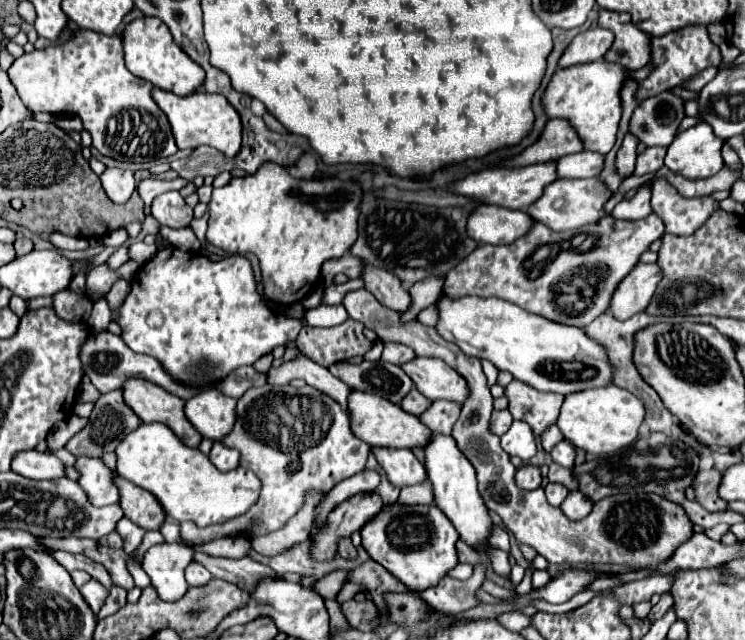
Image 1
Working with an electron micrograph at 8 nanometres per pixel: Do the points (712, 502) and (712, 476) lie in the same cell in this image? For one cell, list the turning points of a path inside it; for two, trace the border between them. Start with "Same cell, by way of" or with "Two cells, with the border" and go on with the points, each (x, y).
Same cell, by way of (712, 490)

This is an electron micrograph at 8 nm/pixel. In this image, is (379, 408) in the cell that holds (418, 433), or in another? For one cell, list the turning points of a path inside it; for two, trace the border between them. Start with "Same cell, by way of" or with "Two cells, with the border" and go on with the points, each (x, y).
Same cell, by way of (410, 425)

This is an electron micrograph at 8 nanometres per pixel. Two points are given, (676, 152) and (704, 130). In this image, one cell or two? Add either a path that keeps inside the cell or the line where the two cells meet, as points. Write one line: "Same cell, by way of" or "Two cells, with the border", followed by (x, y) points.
Same cell, by way of (690, 139)

